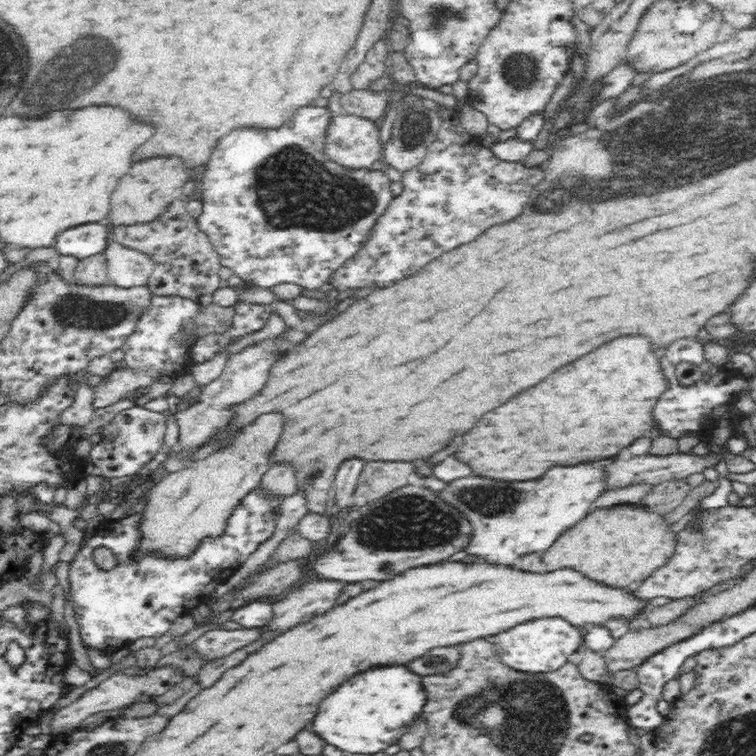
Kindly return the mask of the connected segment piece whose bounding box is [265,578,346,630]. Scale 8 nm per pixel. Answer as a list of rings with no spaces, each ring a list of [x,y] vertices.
[[[322,579],[318,582],[306,582],[293,586],[273,604],[274,622],[267,630],[292,628],[304,620],[312,620],[320,614],[326,614],[338,606],[338,596],[344,590],[344,582]]]

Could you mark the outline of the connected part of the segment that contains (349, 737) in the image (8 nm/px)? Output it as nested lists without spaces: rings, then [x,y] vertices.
[[[404,666],[374,668],[362,676],[354,676],[354,680],[342,684],[342,688],[322,702],[322,708],[312,720],[312,732],[342,752],[382,752],[388,746],[398,744],[398,738],[408,730],[406,726],[421,714],[426,699],[426,691],[422,690],[418,676]]]

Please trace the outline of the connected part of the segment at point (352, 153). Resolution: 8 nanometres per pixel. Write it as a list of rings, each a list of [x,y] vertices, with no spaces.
[[[350,114],[331,117],[323,136],[323,153],[338,166],[350,170],[369,170],[376,160],[382,159],[383,147],[378,127],[374,122]]]

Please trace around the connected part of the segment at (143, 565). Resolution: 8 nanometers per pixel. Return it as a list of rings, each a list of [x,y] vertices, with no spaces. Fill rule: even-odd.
[[[258,485],[247,492],[238,504],[235,504],[230,516],[227,516],[223,522],[221,535],[203,536],[195,548],[185,555],[166,555],[166,551],[162,549],[142,551],[144,512],[112,521],[105,519],[95,528],[92,537],[86,538],[84,545],[75,552],[69,570],[75,618],[80,625],[80,638],[84,648],[92,652],[105,652],[111,656],[138,638],[153,636],[158,639],[176,618],[190,613],[191,610],[209,600],[214,585],[230,578],[245,562],[248,562],[248,558],[254,552],[258,552],[262,544],[266,544],[274,536],[278,510],[282,508],[282,504],[284,504],[284,495],[270,491],[266,485]],[[99,546],[112,550],[118,560],[116,568],[110,571],[102,570],[94,561],[92,554]]]

